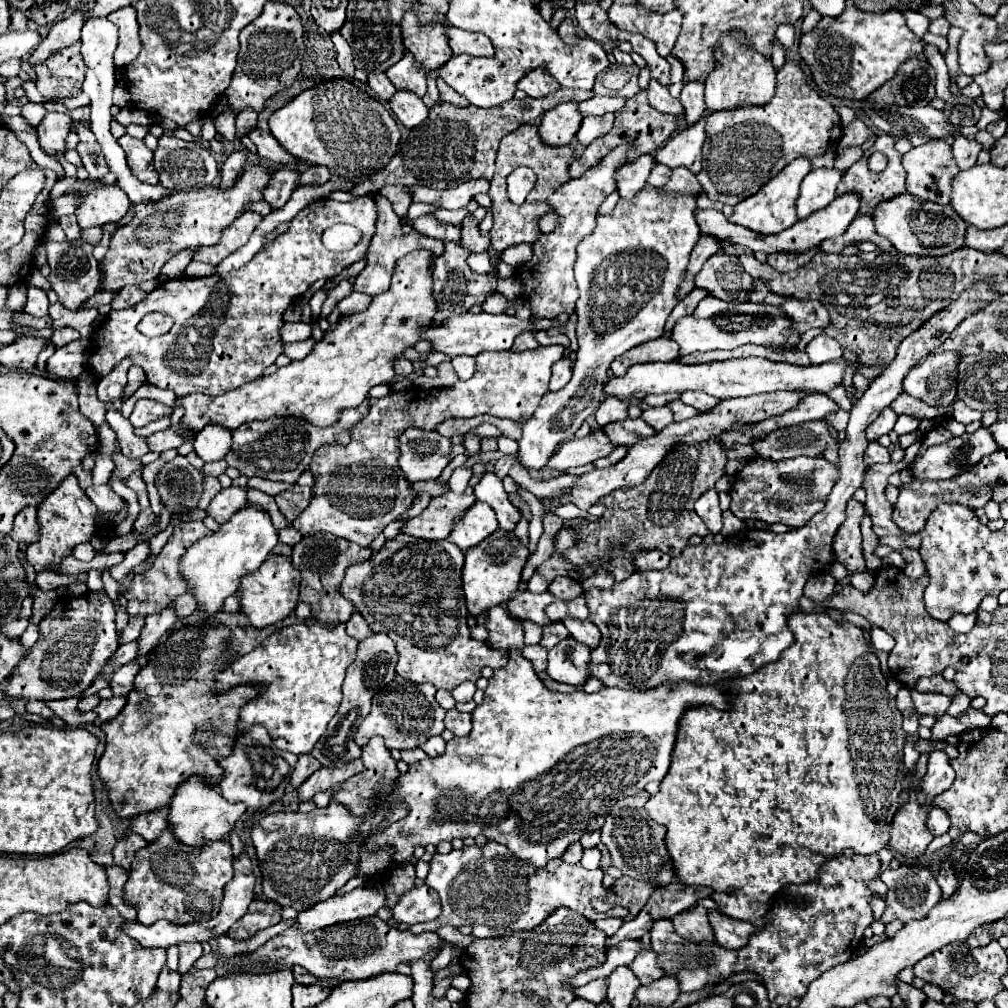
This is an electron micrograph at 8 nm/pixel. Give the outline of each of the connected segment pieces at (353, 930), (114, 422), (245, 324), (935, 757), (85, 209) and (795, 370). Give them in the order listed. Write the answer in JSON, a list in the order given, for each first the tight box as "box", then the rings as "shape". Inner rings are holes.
[{"box":[252,917,446,985],"shape":[[[366,917],[358,921],[330,925],[310,933],[304,933],[296,925],[292,925],[290,929],[270,939],[266,945],[258,947],[258,951],[252,953],[252,961],[264,961],[264,963],[278,961],[286,965],[302,965],[318,981],[340,985],[346,981],[364,981],[378,973],[396,971],[400,963],[424,959],[428,953],[444,945],[446,941],[442,941],[436,931],[412,935],[410,931],[400,931],[390,927],[380,917]]]},{"box":[106,409,148,459],"shape":[[[112,409],[106,413],[106,421],[108,425],[114,429],[114,433],[118,435],[118,447],[120,451],[130,457],[130,459],[140,459],[146,451],[148,451],[148,445],[144,439],[140,439],[136,433],[134,433],[134,427],[132,423],[128,421],[128,417],[122,415],[122,411],[118,409]]]},{"box":[90,197,376,397],"shape":[[[358,197],[352,203],[338,203],[334,199],[318,199],[310,205],[306,205],[292,221],[288,221],[288,231],[272,239],[266,249],[258,251],[250,263],[244,267],[224,273],[224,275],[210,275],[210,277],[182,277],[164,281],[158,285],[152,293],[148,293],[146,299],[140,303],[110,311],[104,323],[92,333],[90,337],[90,367],[98,377],[108,375],[118,361],[124,357],[132,357],[134,365],[140,365],[146,373],[146,381],[160,387],[160,389],[172,389],[176,397],[190,395],[190,393],[204,393],[204,395],[222,395],[226,391],[238,389],[244,383],[250,383],[262,375],[262,371],[276,361],[276,357],[282,353],[282,341],[278,335],[278,327],[282,325],[282,313],[294,303],[298,295],[302,295],[314,281],[318,279],[334,279],[342,269],[352,265],[354,261],[362,259],[370,239],[374,235],[374,223],[376,223],[376,209],[372,197]],[[334,223],[350,223],[362,231],[362,239],[354,249],[348,253],[332,253],[324,249],[320,241],[320,233],[328,229]],[[160,311],[164,315],[170,315],[174,319],[172,329],[162,335],[148,339],[140,331],[136,331],[136,325],[140,323],[144,313]]]},{"box":[920,749,954,803],"shape":[[[942,749],[932,751],[928,759],[928,771],[922,779],[920,803],[930,803],[938,793],[950,787],[952,781],[954,781],[954,769],[950,767],[950,757],[946,755],[946,751]]]},{"box":[76,183,130,229],"shape":[[[98,183],[80,199],[82,201],[76,209],[76,217],[82,229],[118,223],[130,209],[130,199],[126,197],[124,189],[118,189],[118,185]]]},{"box":[604,357,888,399],"shape":[[[748,357],[748,359],[730,359],[722,363],[702,363],[702,365],[682,365],[676,361],[670,363],[642,363],[642,365],[632,365],[624,377],[612,377],[604,385],[606,395],[614,395],[620,399],[632,397],[636,393],[682,393],[686,389],[700,389],[708,395],[714,395],[718,399],[732,399],[732,397],[748,397],[756,393],[770,393],[776,389],[808,389],[808,391],[822,391],[828,393],[834,387],[842,385],[842,377],[846,367],[856,367],[856,371],[864,367],[874,367],[874,369],[886,369],[888,363],[876,361],[876,363],[846,363],[844,359],[838,361],[826,361],[820,365],[808,365],[808,367],[798,367],[790,363],[774,363],[762,357]]]}]

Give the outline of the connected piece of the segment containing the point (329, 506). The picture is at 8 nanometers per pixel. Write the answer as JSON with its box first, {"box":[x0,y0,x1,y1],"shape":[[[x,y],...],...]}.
{"box":[292,345,564,547],"shape":[[[548,345],[548,347],[536,347],[530,351],[514,353],[514,351],[498,351],[498,353],[478,353],[476,357],[476,373],[468,381],[456,381],[454,387],[446,389],[410,389],[406,393],[390,393],[382,399],[370,399],[370,411],[368,415],[354,427],[352,441],[348,445],[322,445],[318,453],[314,453],[310,461],[310,471],[316,475],[314,485],[314,497],[310,505],[292,521],[292,527],[298,529],[302,535],[310,535],[316,531],[328,531],[336,537],[344,537],[348,541],[354,541],[362,547],[368,547],[378,533],[390,523],[396,521],[414,501],[414,493],[410,493],[410,483],[402,477],[402,471],[398,469],[398,437],[404,433],[406,427],[420,427],[426,431],[432,431],[442,419],[446,417],[476,417],[476,415],[494,415],[500,419],[512,419],[512,421],[528,421],[534,415],[534,409],[538,407],[538,401],[548,391],[550,383],[550,365],[562,357],[564,347],[562,345]]]}

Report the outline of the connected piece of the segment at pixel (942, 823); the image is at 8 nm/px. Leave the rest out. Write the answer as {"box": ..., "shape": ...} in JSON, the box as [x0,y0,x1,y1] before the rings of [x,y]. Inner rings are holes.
{"box":[926,807,950,835],"shape":[[[936,807],[936,809],[930,811],[926,825],[928,825],[928,829],[932,831],[932,835],[942,835],[942,833],[946,833],[948,827],[950,827],[950,817],[946,815],[944,809]]]}

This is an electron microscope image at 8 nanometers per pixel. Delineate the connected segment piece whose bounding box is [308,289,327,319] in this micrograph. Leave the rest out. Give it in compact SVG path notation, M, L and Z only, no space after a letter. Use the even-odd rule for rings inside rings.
M320 289L315 292L312 298L308 301L312 310L312 317L314 319L318 319L318 317L320 317L321 307L326 297L326 292L323 289Z

